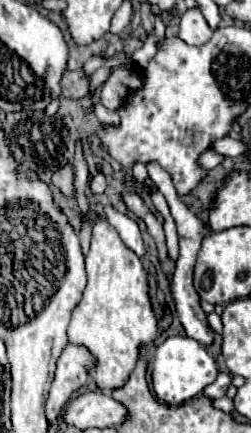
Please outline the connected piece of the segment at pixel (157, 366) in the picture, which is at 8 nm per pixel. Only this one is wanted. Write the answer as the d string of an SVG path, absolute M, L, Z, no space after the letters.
M173 336L173 338L167 338L155 350L152 366L153 390L161 402L167 402L171 406L183 404L185 400L191 400L193 396L201 394L203 388L217 378L217 374L219 372L217 372L215 360L205 350L205 346L193 338Z

